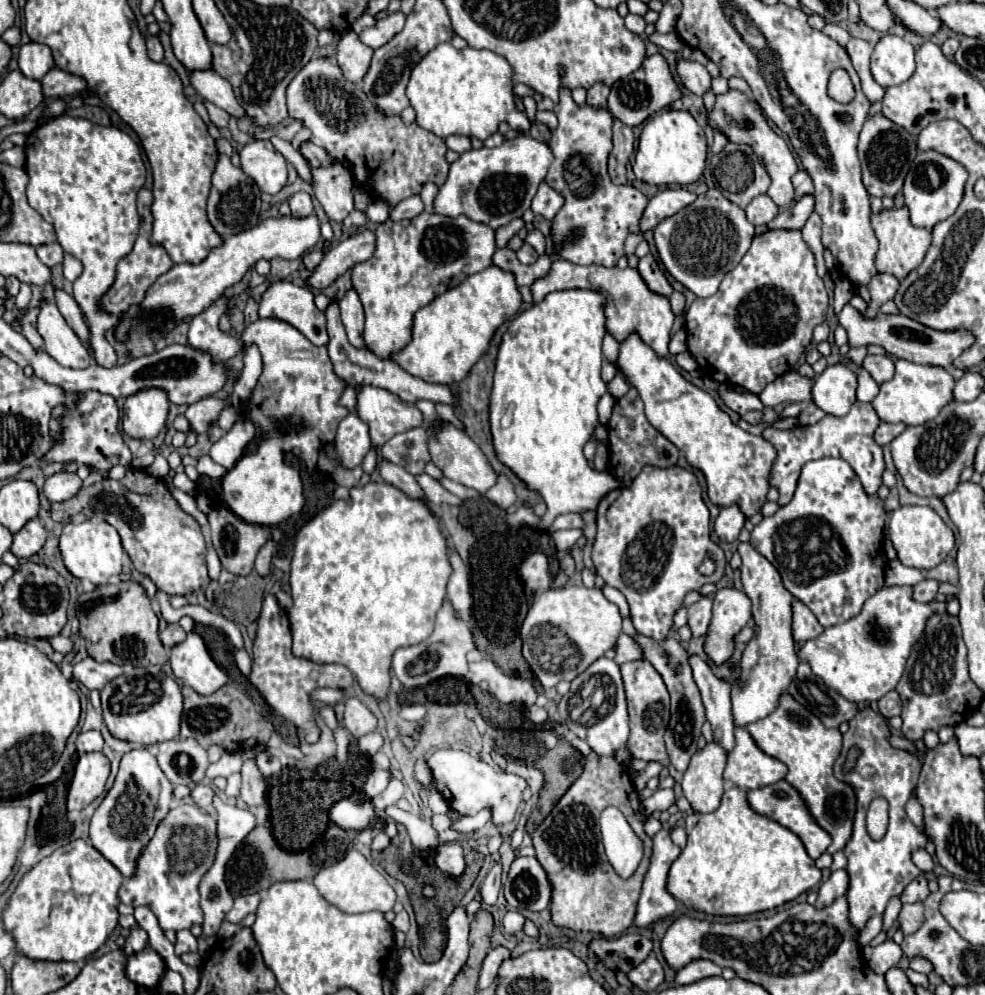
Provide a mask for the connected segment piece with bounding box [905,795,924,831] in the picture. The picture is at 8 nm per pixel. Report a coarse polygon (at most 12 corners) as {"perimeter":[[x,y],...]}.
{"perimeter":[[914,795],[906,804],[908,818],[924,830],[923,809]]}

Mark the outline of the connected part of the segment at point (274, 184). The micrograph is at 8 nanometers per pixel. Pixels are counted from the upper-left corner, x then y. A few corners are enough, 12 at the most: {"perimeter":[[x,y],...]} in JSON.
{"perimeter":[[270,140],[240,152],[242,170],[262,192],[286,186],[284,156]]}

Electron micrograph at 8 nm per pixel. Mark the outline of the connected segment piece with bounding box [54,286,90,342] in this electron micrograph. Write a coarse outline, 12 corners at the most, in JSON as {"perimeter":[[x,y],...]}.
{"perimeter":[[54,286],[54,298],[68,326],[86,342],[90,332],[80,306],[70,294]]}

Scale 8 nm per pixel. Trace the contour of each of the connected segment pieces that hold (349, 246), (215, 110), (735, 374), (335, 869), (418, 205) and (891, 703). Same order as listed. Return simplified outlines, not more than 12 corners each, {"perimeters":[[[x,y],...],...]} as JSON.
{"perimeters":[[[358,230],[324,256],[308,284],[330,286],[354,264],[372,258],[376,236]],[[204,102],[210,120],[218,128],[228,126],[230,116],[212,102]],[[800,230],[752,240],[686,312],[700,370],[794,370],[828,294]],[[358,850],[314,886],[348,912],[388,912],[394,888]],[[410,196],[390,208],[390,220],[412,220],[424,212],[420,196]],[[896,690],[878,700],[884,718],[900,714],[900,696]]]}

